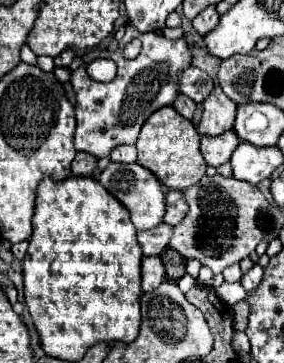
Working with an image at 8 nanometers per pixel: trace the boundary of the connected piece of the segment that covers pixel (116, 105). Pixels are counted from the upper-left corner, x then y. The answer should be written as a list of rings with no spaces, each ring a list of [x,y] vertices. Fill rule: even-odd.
[[[130,23],[126,25],[124,39],[118,43],[118,49],[114,53],[104,53],[102,51],[88,51],[82,55],[82,65],[72,71],[70,83],[76,93],[76,137],[74,137],[74,147],[78,151],[90,153],[96,159],[108,157],[110,151],[118,145],[134,145],[140,133],[140,127],[144,121],[158,111],[160,107],[172,105],[174,99],[178,97],[178,87],[176,79],[180,79],[182,71],[190,65],[190,49],[184,39],[166,39],[160,31],[148,31],[140,33],[134,29]],[[138,37],[142,41],[142,51],[136,59],[128,61],[122,57],[122,49],[128,43],[128,39]],[[96,57],[110,57],[118,65],[116,79],[110,83],[98,83],[90,79],[86,73],[86,67],[90,61]]]

